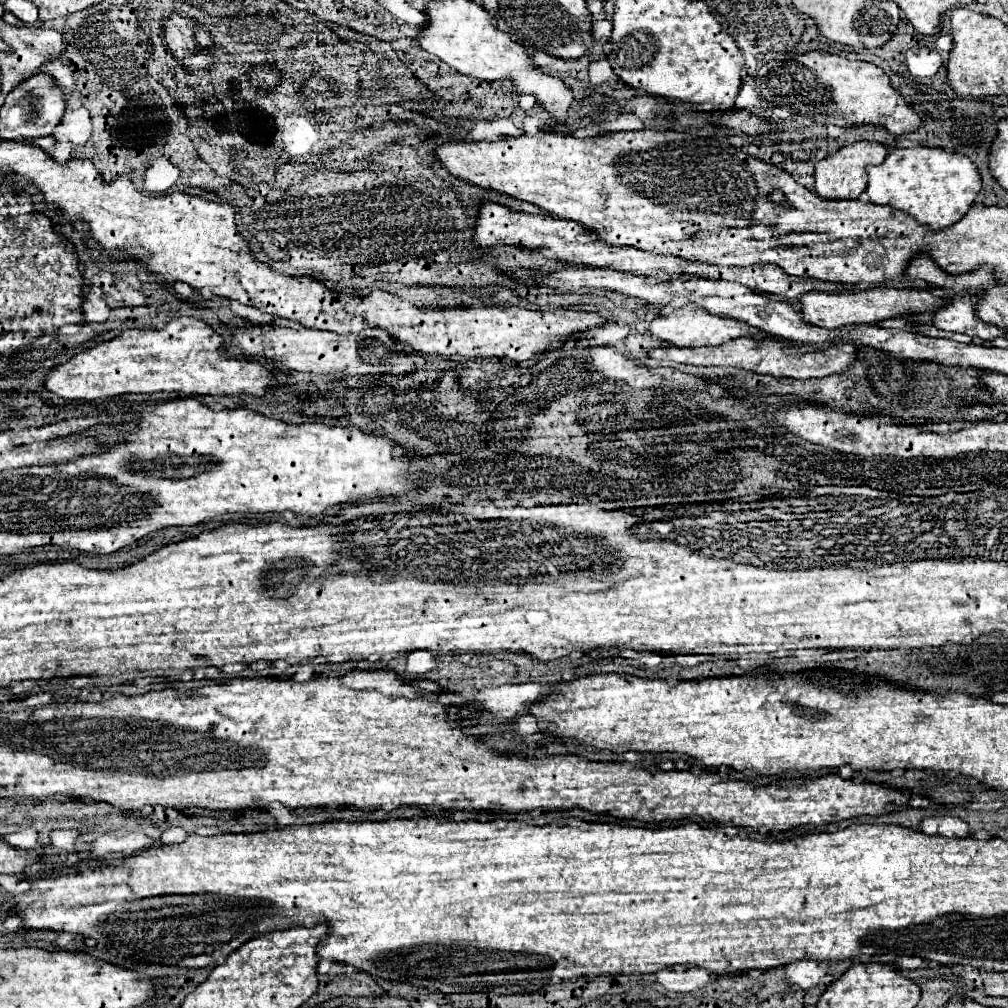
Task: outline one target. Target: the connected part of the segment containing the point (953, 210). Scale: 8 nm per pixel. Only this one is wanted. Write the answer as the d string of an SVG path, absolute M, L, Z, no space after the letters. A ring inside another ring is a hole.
M932 147L890 149L882 165L868 169L868 197L876 205L888 205L910 213L918 223L932 229L954 225L972 207L980 187L980 173L976 165L960 153L948 153Z

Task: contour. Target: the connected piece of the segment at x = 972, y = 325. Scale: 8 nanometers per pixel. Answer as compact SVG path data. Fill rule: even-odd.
M968 295L960 299L950 299L944 307L940 307L940 311L934 311L932 325L936 329L966 333L970 337L980 337L984 341L1006 337L1006 331L998 327L988 327L988 323L982 323L974 313L974 305L976 305L976 299Z

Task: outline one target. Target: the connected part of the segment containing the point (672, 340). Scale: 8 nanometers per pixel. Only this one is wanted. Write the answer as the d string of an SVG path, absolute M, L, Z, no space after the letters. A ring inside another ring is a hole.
M686 305L682 309L672 311L670 315L656 317L650 323L650 333L652 333L652 337L666 341L674 347L704 347L704 345L720 345L720 343L726 343L736 337L746 337L746 335L750 335L750 327L748 327L748 323L740 323L736 319L714 317L696 305Z

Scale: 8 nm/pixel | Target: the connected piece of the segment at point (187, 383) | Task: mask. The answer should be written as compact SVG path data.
M176 317L172 319L162 331L154 329L128 329L120 337L100 343L94 349L86 349L66 361L64 365L50 371L46 379L48 391L56 393L64 399L110 399L124 393L158 393L158 391L182 391L194 395L252 395L262 399L270 387L276 387L276 379L258 363L250 359L220 359L218 349L222 347L224 339L204 321L194 317Z

